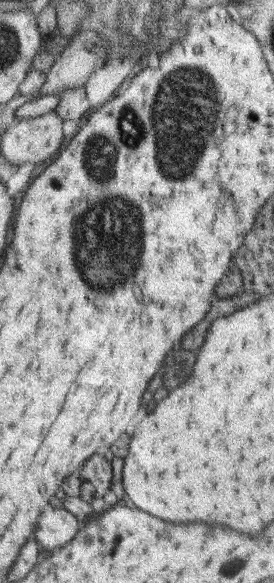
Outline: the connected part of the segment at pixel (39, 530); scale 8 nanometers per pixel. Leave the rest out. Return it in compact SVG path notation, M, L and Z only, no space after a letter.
M44 507L38 515L34 539L40 547L48 550L66 545L82 529L82 522L66 509Z

